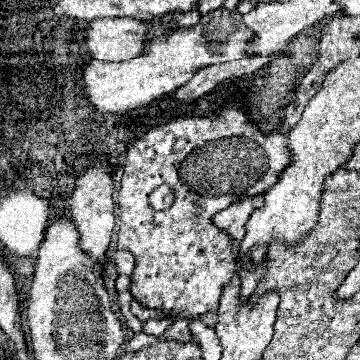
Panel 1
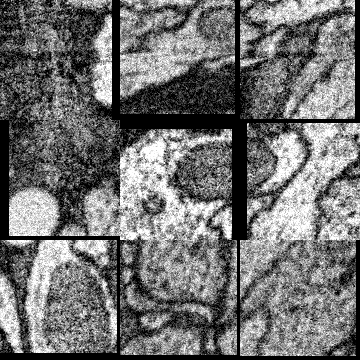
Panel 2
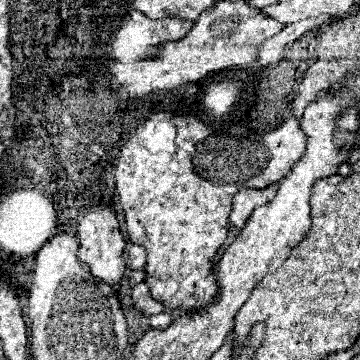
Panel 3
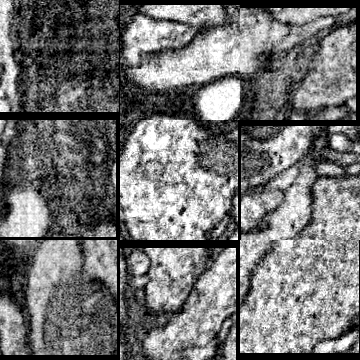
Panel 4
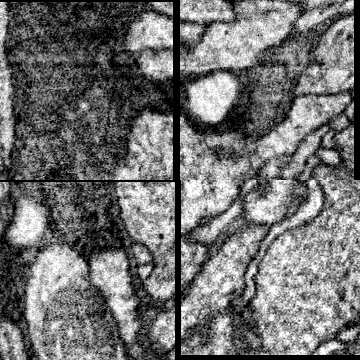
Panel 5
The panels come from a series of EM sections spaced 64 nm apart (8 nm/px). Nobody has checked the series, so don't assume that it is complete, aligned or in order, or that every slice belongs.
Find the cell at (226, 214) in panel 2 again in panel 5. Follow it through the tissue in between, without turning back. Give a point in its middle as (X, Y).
(267, 208)

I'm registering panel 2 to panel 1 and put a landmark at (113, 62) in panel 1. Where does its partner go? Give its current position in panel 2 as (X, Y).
(104, 62)

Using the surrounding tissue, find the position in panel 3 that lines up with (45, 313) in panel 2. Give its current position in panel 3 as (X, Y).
(48, 320)

